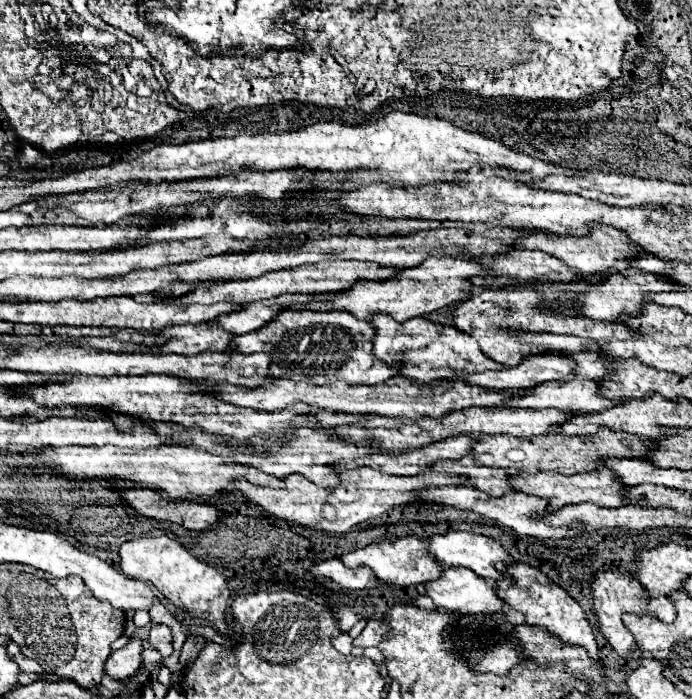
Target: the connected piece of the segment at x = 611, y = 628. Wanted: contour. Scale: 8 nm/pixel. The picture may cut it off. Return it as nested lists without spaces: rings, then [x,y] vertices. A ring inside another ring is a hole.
[[[598,570],[592,580],[590,580],[590,592],[592,592],[592,600],[594,600],[594,614],[598,616],[598,624],[600,630],[604,634],[604,638],[608,640],[608,644],[620,654],[620,656],[630,656],[634,652],[634,638],[632,632],[624,626],[622,622],[622,614],[624,612],[634,612],[634,614],[646,614],[646,604],[648,604],[648,596],[644,596],[644,590],[640,586],[640,582],[636,582],[632,576],[622,574],[618,570]]]

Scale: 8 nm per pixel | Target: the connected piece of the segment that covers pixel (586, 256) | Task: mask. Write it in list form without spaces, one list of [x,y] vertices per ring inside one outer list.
[[[596,226],[588,236],[556,236],[552,238],[552,234],[532,234],[526,238],[520,238],[516,242],[516,248],[524,248],[524,250],[542,250],[562,262],[566,262],[570,268],[576,268],[578,272],[582,272],[584,276],[592,276],[592,274],[616,274],[624,268],[628,268],[628,262],[632,262],[632,258],[640,252],[644,252],[644,248],[640,244],[630,242],[628,234],[624,234],[622,230],[616,230],[612,226]]]

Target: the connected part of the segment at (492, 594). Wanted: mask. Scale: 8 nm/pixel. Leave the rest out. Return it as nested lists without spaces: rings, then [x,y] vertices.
[[[442,566],[442,574],[440,578],[424,584],[424,594],[428,598],[432,598],[434,606],[438,610],[448,610],[448,612],[462,612],[462,614],[494,614],[498,610],[502,610],[504,602],[496,596],[496,590],[490,582],[486,582],[484,578],[472,574],[472,570],[466,568],[456,568],[456,566]]]

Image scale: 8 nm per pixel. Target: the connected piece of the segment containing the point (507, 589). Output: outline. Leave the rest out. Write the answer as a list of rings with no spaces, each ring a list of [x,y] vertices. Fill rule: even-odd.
[[[512,562],[512,566],[508,566],[508,578],[504,578],[504,582],[496,582],[496,590],[510,608],[524,614],[526,624],[546,628],[568,644],[584,646],[588,650],[588,654],[592,654],[592,658],[600,660],[592,626],[590,626],[584,610],[578,606],[578,602],[574,598],[568,596],[566,590],[562,590],[558,584],[550,582],[546,578],[546,574],[542,574],[540,570],[536,570],[528,564],[522,564],[522,562]],[[508,578],[512,578],[512,582],[508,582]]]

